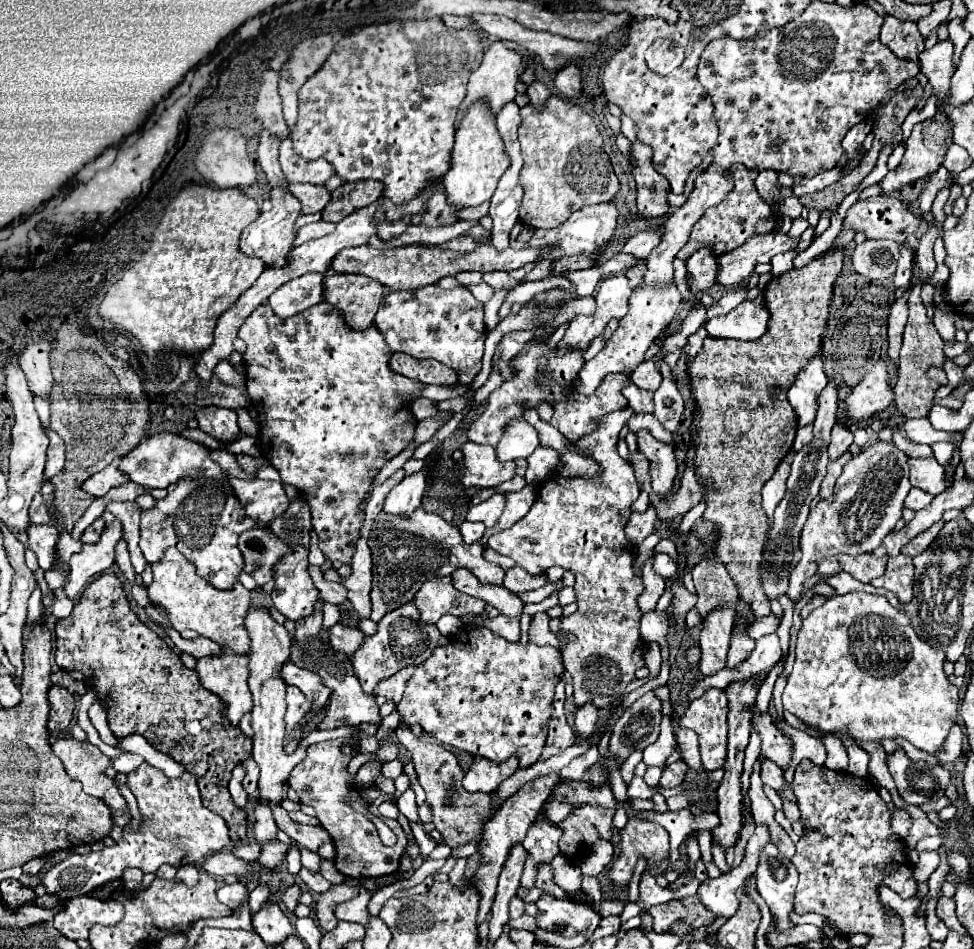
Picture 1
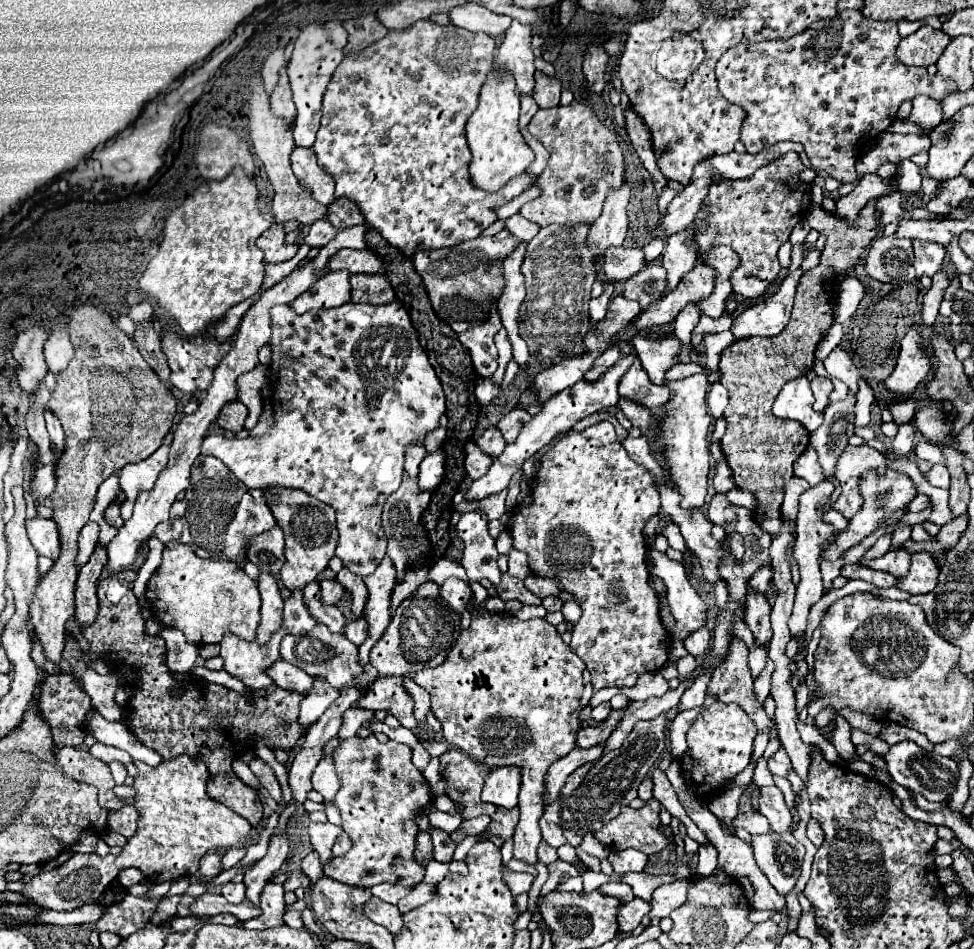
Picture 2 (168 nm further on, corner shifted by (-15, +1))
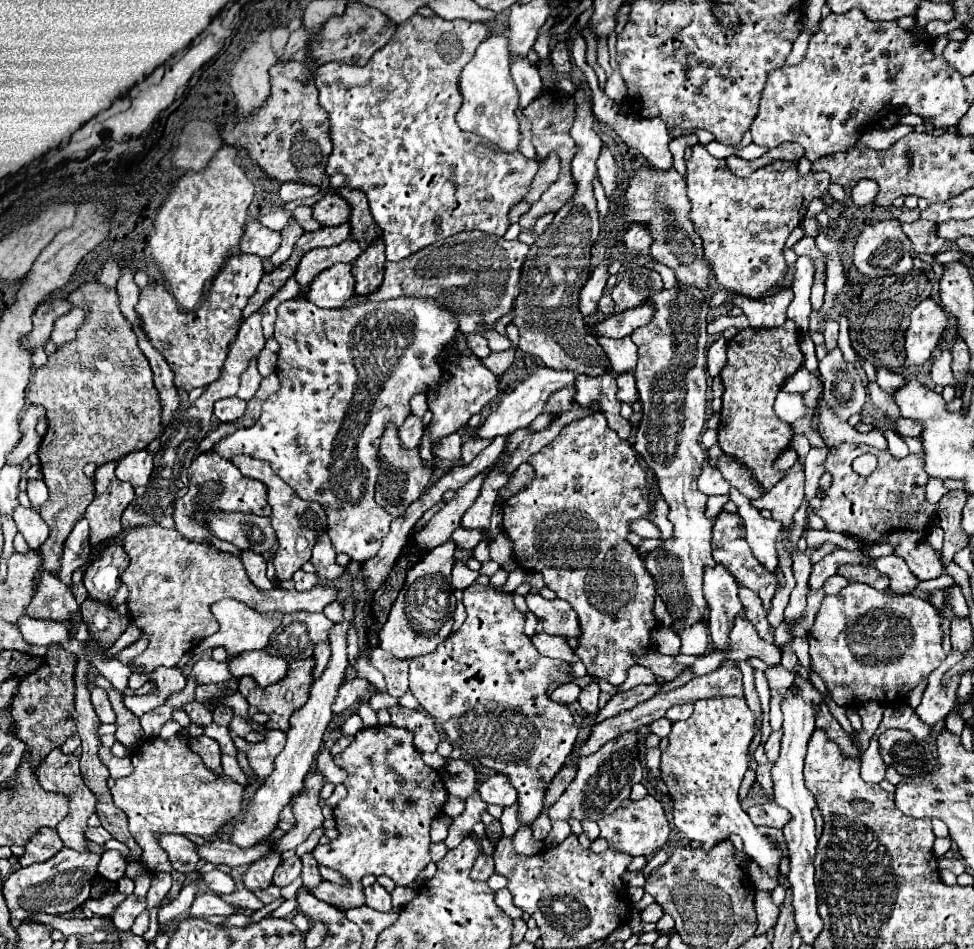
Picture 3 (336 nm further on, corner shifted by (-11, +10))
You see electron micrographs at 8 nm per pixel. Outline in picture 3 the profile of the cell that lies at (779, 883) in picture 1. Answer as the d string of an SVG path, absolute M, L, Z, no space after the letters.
M711 698L697 700L695 710L687 720L673 724L669 748L661 754L661 778L673 800L673 820L679 832L701 844L699 850L709 852L731 834L743 838L743 852L759 864L769 876L779 876L779 864L789 854L787 840L781 828L757 826L747 812L741 810L737 792L747 772L747 748L755 736L755 714L743 698Z

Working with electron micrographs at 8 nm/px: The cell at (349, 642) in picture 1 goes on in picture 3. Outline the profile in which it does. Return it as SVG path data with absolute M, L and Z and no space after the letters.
M303 570L295 572L293 580L295 580L295 590L299 590L299 592L309 592L311 588L319 586L317 574L307 574L307 572L303 572Z

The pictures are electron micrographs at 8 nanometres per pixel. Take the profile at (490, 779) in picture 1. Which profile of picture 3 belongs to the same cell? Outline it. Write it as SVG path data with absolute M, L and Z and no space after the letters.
M493 774L481 786L477 788L479 796L487 804L497 804L497 806L511 806L517 802L517 790L511 786L511 780L503 774Z

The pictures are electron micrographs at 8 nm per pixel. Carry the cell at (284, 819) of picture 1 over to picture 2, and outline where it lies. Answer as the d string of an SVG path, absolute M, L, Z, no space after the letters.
M253 757L253 761L249 761L249 769L255 773L255 777L261 781L261 785L269 791L269 795L277 803L281 803L283 801L283 795L281 795L281 787L279 787L279 783L275 779L273 769L263 759L259 759L259 757Z

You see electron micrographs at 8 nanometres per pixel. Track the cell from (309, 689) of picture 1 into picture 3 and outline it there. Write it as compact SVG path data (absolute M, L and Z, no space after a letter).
M249 650L229 660L229 670L235 678L251 676L261 686L271 686L287 676L287 662L279 656L271 656L265 650Z

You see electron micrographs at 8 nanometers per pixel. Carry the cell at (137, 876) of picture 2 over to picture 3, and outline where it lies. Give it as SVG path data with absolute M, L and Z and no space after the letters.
M105 850L99 862L99 874L111 882L117 882L125 876L125 858L117 850Z

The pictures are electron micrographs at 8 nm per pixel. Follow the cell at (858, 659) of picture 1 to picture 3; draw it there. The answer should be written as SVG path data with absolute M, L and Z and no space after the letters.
M851 582L837 594L827 594L821 602L821 608L815 616L815 624L809 630L809 654L811 668L823 678L825 686L831 690L831 698L841 706L855 706L875 700L875 702L893 702L899 700L899 694L907 694L927 678L947 654L943 649L943 632L939 628L939 612L921 598L911 594L895 596L879 592L869 584Z

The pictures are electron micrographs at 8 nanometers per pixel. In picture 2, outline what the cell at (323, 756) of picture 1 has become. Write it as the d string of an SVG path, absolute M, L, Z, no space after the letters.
M375 735L369 739L351 737L337 745L333 761L341 779L335 805L341 809L343 831L351 837L353 847L343 857L331 859L323 873L351 887L373 887L379 883L415 887L421 883L425 867L415 861L419 827L413 817L431 805L431 787L425 783L423 773L413 767L409 747L393 741L379 743Z

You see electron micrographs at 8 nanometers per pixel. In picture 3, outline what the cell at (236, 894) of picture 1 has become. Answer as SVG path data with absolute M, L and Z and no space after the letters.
M211 870L207 874L203 874L203 882L215 892L215 894L231 894L235 892L235 880L221 872L221 870Z

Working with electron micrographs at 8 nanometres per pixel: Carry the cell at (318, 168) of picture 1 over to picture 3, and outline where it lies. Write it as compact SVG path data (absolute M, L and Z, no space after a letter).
M283 182L279 196L283 202L293 202L297 198L305 198L305 196L313 196L317 194L321 188L319 186L311 186L311 184L301 184L301 182Z

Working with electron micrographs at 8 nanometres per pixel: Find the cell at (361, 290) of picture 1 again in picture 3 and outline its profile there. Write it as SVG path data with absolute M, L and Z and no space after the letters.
M377 240L369 244L369 248L353 262L353 276L355 276L355 294L369 296L383 284L383 270L385 270L385 244Z

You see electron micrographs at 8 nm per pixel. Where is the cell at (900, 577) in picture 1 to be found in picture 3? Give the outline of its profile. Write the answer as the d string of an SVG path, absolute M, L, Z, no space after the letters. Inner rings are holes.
M843 442L829 448L825 470L833 474L833 484L825 492L821 508L815 512L825 520L829 530L851 532L870 545L884 542L893 544L893 554L901 556L919 580L931 580L943 574L939 554L935 554L935 550L925 544L929 526L937 516L937 504L925 502L925 484L929 480L929 474L923 470L921 452L897 460L889 454L889 450L877 450L867 444ZM863 452L871 452L877 456L877 468L871 476L859 476L851 468L851 462Z

